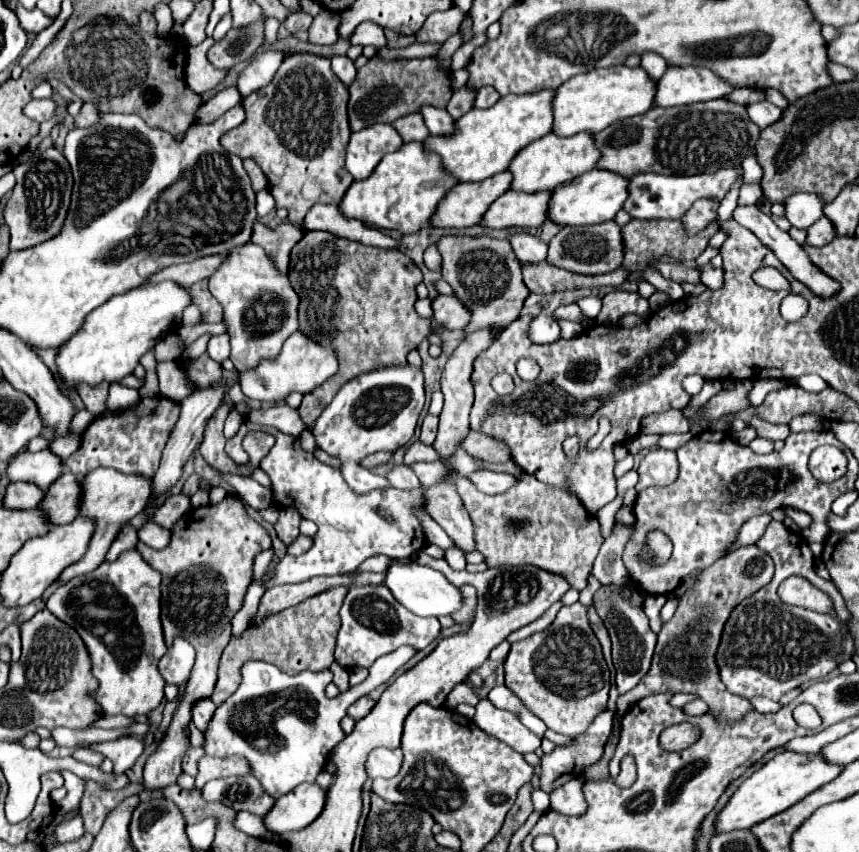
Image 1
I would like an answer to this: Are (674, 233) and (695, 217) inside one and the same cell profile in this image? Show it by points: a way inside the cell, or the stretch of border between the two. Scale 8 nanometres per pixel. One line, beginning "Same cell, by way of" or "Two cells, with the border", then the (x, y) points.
Two cells, with the border (681, 219), (684, 232), (687, 235), (699, 234), (710, 223), (716, 221)

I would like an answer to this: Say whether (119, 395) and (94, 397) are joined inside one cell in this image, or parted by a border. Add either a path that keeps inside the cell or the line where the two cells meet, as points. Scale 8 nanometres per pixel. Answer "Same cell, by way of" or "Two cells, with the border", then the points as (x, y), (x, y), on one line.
Two cells, with the border (107, 411), (106, 400), (108, 399), (109, 385)

